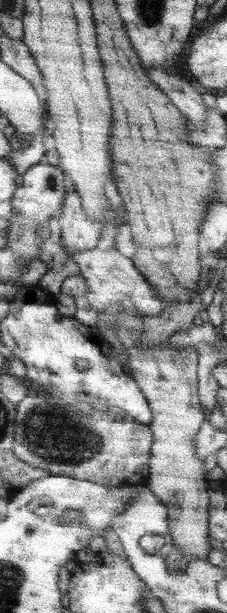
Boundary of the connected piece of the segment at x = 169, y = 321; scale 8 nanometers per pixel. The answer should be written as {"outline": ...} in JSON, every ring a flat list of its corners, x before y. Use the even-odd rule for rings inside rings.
{"outline":[[197,291,188,300,177,303,167,303,165,312,157,317,147,316,145,325,143,325,143,344,146,345,162,345,169,341,170,337,179,334,179,331,185,331,189,327,193,327,193,321,198,315,203,315,203,292]]}

